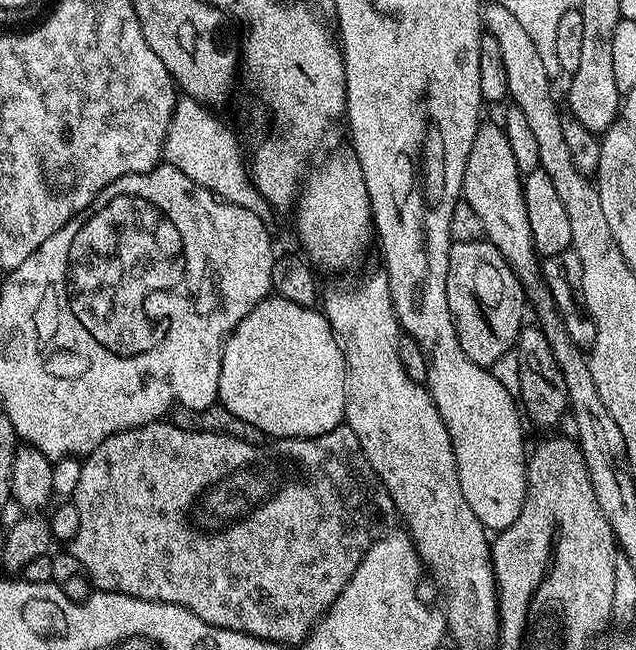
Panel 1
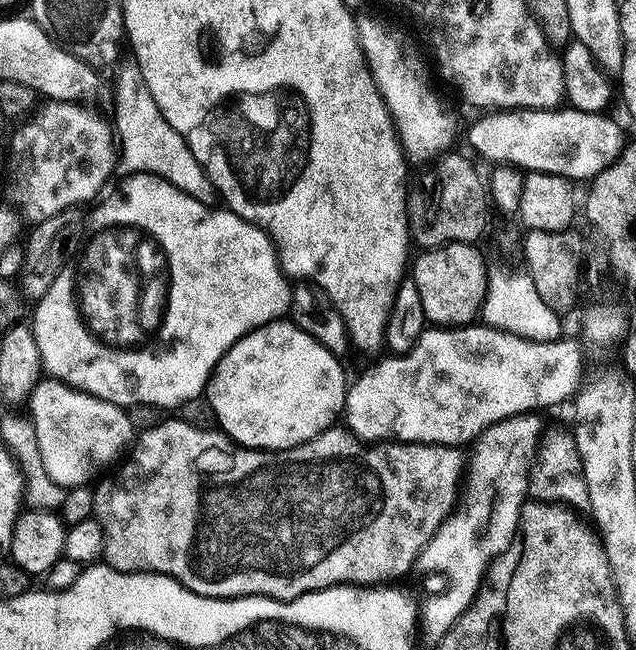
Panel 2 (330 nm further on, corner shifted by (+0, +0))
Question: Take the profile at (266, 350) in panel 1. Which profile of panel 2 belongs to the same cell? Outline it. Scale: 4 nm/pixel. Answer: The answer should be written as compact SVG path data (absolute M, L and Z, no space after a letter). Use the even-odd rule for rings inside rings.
M281 318L246 334L218 363L208 380L206 399L219 431L242 448L259 448L262 452L284 452L298 446L341 419L344 399L348 397L349 377L344 377L341 357L330 354L322 342L310 338L291 319Z

